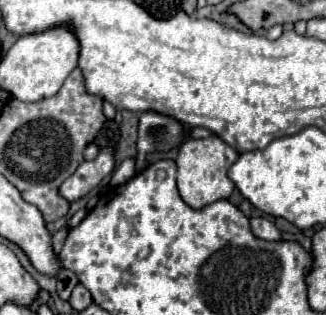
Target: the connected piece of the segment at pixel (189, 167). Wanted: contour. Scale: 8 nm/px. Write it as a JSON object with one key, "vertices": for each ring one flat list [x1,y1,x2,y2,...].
{"vertices":[[209,136,209,138,203,138,203,140,195,140,195,138,187,140,179,148,179,156,177,156,177,186,179,186,181,198,191,208,203,208,211,202,229,198,235,184,229,180,227,170,231,168,231,164,237,158,239,158,239,152,233,150,231,146,227,146,217,136]]}

